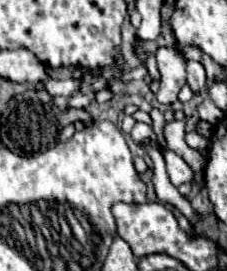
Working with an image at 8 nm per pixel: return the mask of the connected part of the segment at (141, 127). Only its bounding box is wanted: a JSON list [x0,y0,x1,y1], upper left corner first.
[131,123,155,145]

